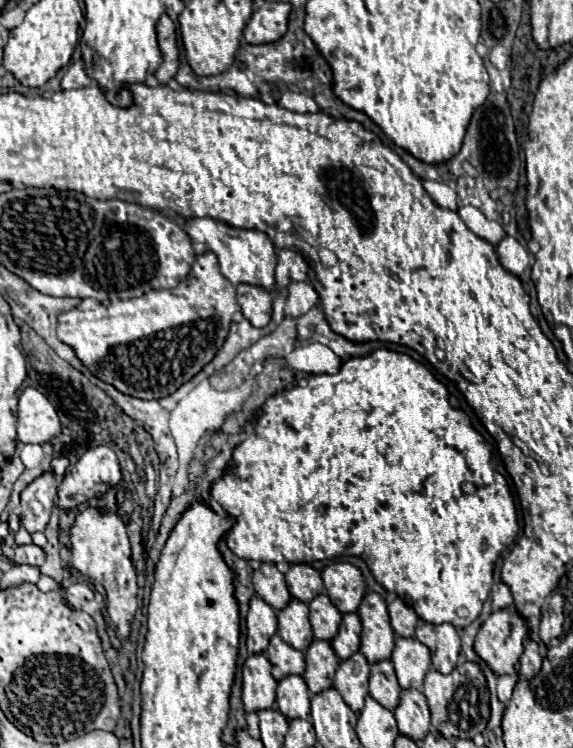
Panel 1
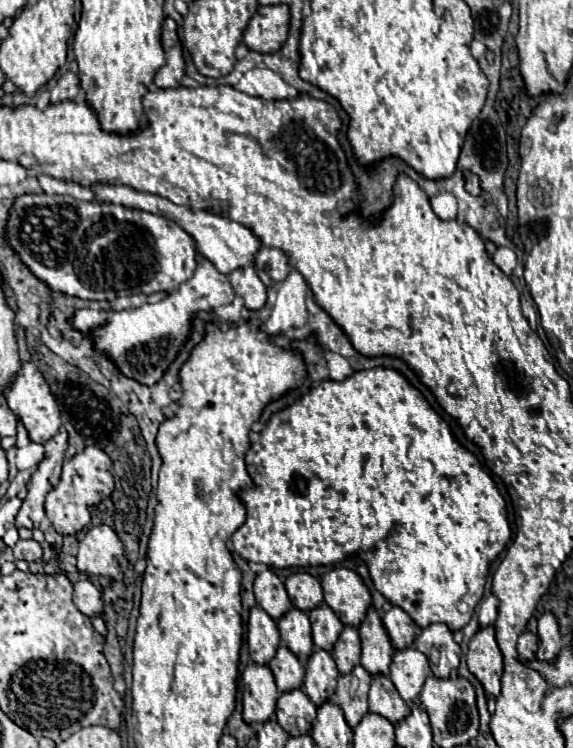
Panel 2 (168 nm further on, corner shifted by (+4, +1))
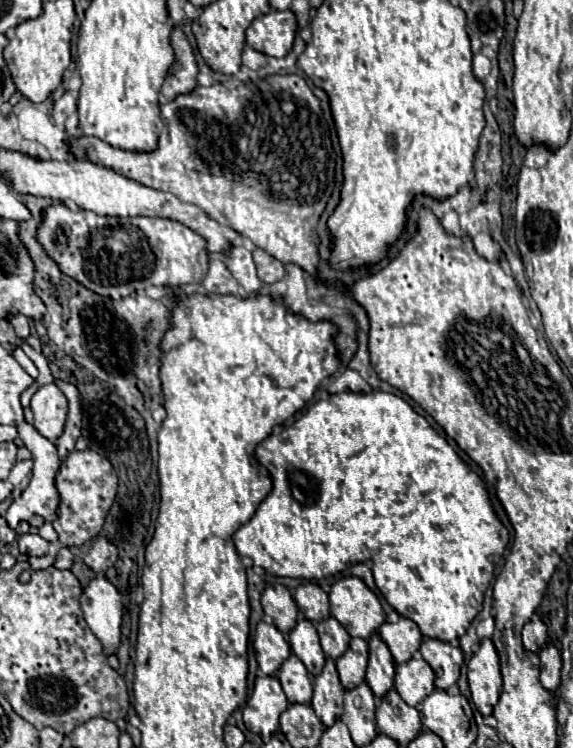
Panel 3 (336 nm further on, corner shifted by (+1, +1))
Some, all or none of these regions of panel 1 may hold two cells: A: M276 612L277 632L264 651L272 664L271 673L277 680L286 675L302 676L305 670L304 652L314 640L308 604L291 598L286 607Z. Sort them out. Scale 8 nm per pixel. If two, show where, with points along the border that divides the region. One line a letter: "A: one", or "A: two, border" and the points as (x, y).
A: two, border (276, 634), (290, 644), (303, 652)

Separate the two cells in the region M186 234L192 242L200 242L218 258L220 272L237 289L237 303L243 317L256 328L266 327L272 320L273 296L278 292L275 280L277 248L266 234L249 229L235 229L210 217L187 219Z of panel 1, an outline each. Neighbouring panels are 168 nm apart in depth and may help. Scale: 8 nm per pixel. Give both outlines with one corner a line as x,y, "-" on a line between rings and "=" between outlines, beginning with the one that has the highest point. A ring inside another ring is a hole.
210,217
187,219
185,230
192,242
203,243
207,250
216,255
220,272
232,285
246,283
246,285
262,287
271,293
278,292
275,280
277,248
266,234
256,230
235,229
=
246,283
236,286
236,289
237,303
242,309
240,317
256,328
266,327
272,320
274,293

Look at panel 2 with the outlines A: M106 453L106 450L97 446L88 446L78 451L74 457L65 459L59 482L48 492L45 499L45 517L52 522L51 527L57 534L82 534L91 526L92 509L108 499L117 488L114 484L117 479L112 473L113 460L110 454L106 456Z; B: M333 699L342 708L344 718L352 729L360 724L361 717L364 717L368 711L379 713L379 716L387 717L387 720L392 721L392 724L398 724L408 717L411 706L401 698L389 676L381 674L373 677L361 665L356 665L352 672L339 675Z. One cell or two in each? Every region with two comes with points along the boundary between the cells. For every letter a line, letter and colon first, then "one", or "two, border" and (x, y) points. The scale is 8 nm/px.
A: one
B: two, border (372, 676), (367, 693), (367, 706), (369, 710)

